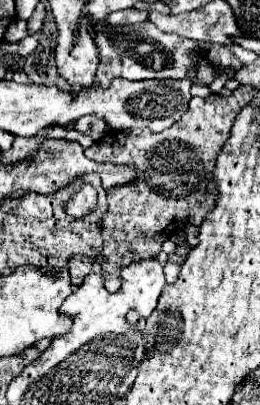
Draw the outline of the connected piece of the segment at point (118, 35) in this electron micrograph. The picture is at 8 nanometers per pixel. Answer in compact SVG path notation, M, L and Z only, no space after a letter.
M97 24L95 28L95 42L99 46L99 68L97 68L97 84L101 88L109 88L113 78L125 80L147 80L147 78L183 78L187 76L187 68L195 66L197 76L195 82L211 84L223 70L217 66L209 66L209 70L199 70L199 66L191 60L199 56L199 46L193 40L187 40L177 34L163 34L151 24L141 24L139 28L125 26L125 28L103 28Z

